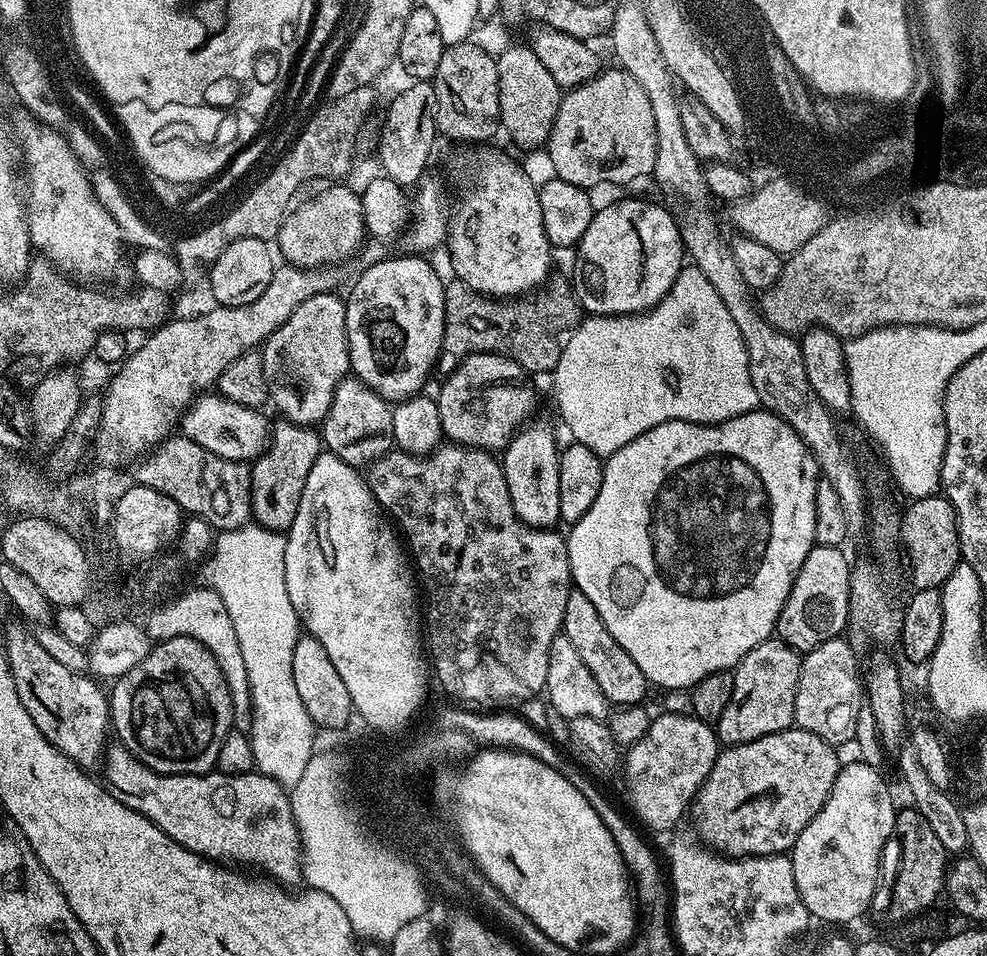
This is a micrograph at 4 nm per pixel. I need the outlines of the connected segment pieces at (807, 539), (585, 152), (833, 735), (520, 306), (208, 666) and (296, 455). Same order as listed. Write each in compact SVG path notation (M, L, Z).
M749 410L746 414L738 414L738 418L729 416L715 424L691 424L683 418L670 418L661 424L654 424L650 430L637 434L626 446L615 449L612 455L607 457L604 465L604 477L602 478L602 490L598 490L598 498L594 498L594 506L590 506L590 510L586 510L586 514L579 522L571 525L569 532L572 533L567 533L566 539L568 541L572 583L582 590L582 594L586 594L586 598L590 598L590 602L594 602L594 610L598 610L606 630L610 630L610 634L614 634L614 642L618 642L618 646L622 646L622 650L626 650L626 654L630 654L630 658L634 658L638 670L642 670L642 674L648 680L649 685L656 687L657 684L660 690L672 688L690 690L698 682L702 682L702 678L706 678L710 674L735 669L736 665L740 663L740 659L746 654L750 654L750 650L754 650L754 646L758 646L775 633L782 606L794 586L796 571L802 566L802 562L806 562L806 554L810 554L810 550L816 544L814 538L814 498L816 497L816 484L821 478L820 468L816 464L815 456L806 441L782 417L769 411Z
M612 66L612 69L601 71L599 76L592 80L586 80L583 84L579 84L577 88L567 89L560 97L560 105L558 106L558 114L554 118L554 126L552 133L546 145L546 153L548 152L548 160L552 163L552 168L559 179L570 182L574 186L585 190L593 190L599 184L628 184L631 180L640 180L643 176L646 178L652 176L654 170L654 158L656 157L656 131L654 130L654 110L650 110L650 98L646 98L646 90L642 90L642 86L638 86L638 82L634 82L634 78L629 72L624 71L619 66Z
M837 638L803 653L794 698L795 727L818 734L827 744L841 746L855 738L855 722L862 705L862 678L856 674L855 649L847 639Z
M449 279L444 286L444 346L438 361L439 371L451 374L465 356L492 352L510 358L529 374L551 373L582 319L579 300L568 296L552 296L549 300L497 298L483 296L462 281Z
M185 635L170 637L169 640L159 641L159 643L152 647L146 654L146 658L142 658L142 662L138 662L138 666L134 666L134 670L130 670L125 676L119 677L119 679L111 685L111 688L110 724L114 729L114 736L116 732L115 739L123 744L124 747L129 748L142 763L146 766L150 766L150 770L161 772L162 774L194 774L195 776L200 776L203 772L211 772L217 767L216 759L222 747L223 739L226 738L228 732L233 729L231 696L230 690L227 689L226 678L223 676L218 662L215 660L214 654L212 654L202 642L198 642L194 638Z
M280 422L270 432L267 449L251 465L252 520L266 530L287 533L298 514L298 502L302 502L302 490L306 486L306 474L320 457L322 436L315 427Z

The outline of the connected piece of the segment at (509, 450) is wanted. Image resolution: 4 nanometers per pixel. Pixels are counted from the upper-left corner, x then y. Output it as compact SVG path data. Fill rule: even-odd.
M528 428L516 433L502 452L506 490L510 490L510 506L514 506L514 514L531 528L555 529L561 523L558 510L558 462L561 449L556 448L556 440L544 428Z

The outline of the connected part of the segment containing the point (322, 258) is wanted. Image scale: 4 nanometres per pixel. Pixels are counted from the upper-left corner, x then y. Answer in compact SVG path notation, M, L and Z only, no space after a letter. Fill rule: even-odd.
M344 182L329 183L321 187L324 189L317 196L301 199L285 215L278 237L278 252L281 257L284 255L287 263L295 268L320 270L350 259L359 250L360 243L366 240L362 202L359 195L355 191L352 193L346 185Z

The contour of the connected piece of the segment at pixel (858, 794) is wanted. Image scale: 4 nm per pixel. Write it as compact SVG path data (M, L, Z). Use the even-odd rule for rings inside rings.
M859 758L853 764L845 763L840 769L838 778L834 778L834 786L818 814L798 834L794 846L790 850L790 859L794 866L794 882L798 886L798 894L806 906L809 917L825 920L828 924L848 924L856 920L864 911L872 907L872 899L880 883L880 859L883 847L896 830L896 814L898 804L892 801L892 792L884 781L879 767L864 764Z

